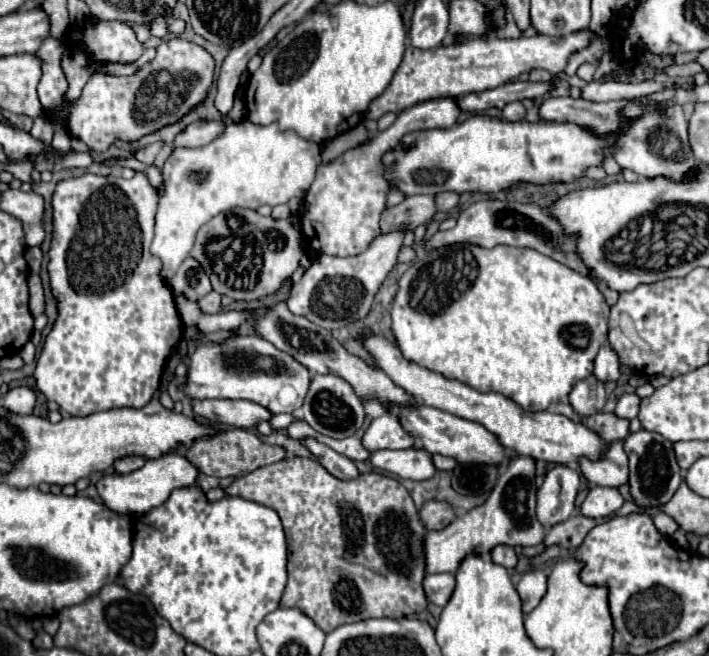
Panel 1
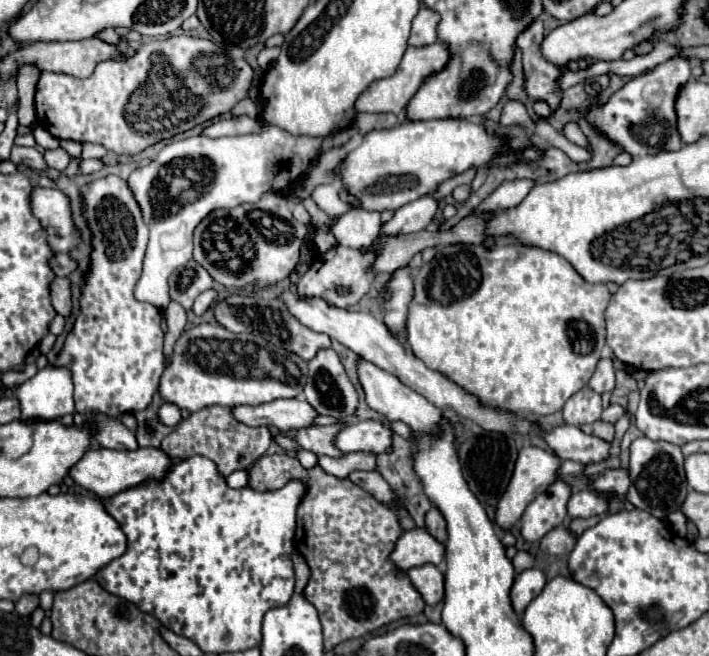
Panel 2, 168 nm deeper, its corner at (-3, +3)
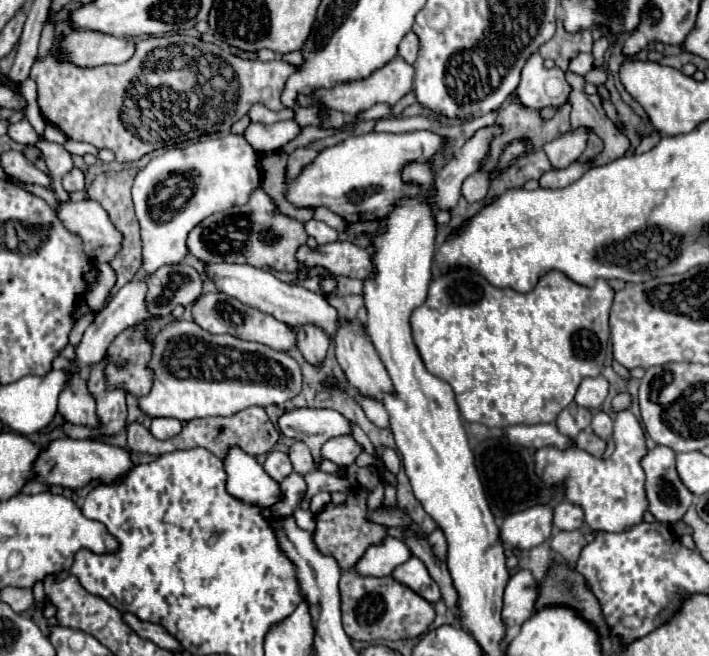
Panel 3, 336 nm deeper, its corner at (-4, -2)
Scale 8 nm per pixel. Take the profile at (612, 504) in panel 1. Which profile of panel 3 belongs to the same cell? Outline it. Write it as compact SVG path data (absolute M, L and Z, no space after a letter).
M564 500L554 508L554 526L558 530L576 530L584 524L584 510L580 506Z

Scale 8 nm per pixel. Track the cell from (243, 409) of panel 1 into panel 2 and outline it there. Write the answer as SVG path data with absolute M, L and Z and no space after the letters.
M293 397L293 399L279 399L279 401L271 401L267 405L239 405L233 409L235 417L239 417L239 421L243 421L245 425L273 425L279 431L297 431L303 427L311 427L315 425L315 417L319 415L303 397Z

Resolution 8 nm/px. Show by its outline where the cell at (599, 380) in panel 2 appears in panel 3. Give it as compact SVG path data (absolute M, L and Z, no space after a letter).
M596 376L596 378L584 378L574 402L578 406L586 406L586 408L598 408L608 396L608 380L604 376Z

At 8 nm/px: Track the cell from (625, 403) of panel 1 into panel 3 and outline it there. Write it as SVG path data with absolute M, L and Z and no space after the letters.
M598 412L598 414L592 418L592 430L594 430L600 438L610 438L610 436L612 436L612 426L614 426L614 420L612 420L610 414L606 414L606 412Z

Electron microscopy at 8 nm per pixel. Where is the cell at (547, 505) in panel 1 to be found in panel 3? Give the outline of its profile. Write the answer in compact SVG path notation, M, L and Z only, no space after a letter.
M544 504L510 514L502 524L500 538L520 550L542 544L552 534L552 510L552 504Z

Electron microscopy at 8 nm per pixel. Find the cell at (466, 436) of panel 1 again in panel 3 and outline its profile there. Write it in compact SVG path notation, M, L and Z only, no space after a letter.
M358 320L346 322L338 330L334 342L336 342L336 358L344 370L350 386L354 386L360 394L364 394L368 398L380 398L380 394L392 394L392 382L388 378L388 372L384 370L380 356L376 354L372 342L368 340L368 336L366 336L366 332Z

